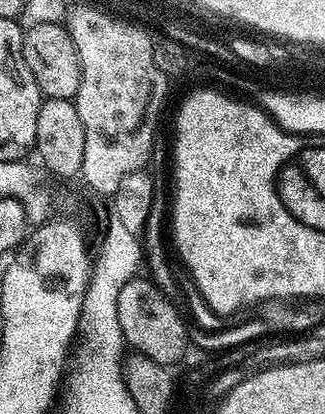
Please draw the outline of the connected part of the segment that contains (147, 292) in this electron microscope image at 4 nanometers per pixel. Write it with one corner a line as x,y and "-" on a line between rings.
134,278
119,290
119,326
125,335
126,345
129,345
136,353
146,355
147,358
154,359
155,362
164,366
171,364
180,365
182,363
184,348
190,344
190,337
185,328
186,317
177,311
177,308
159,290
159,286
153,284
152,279

